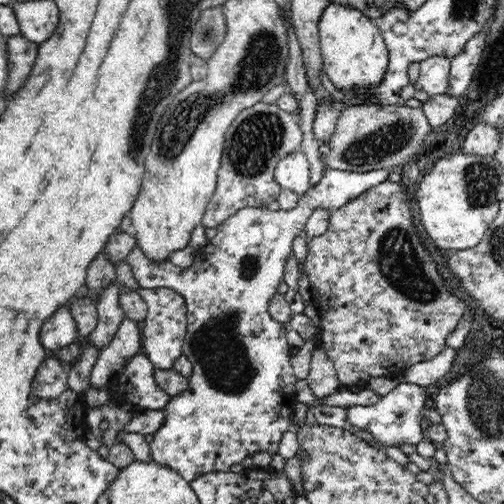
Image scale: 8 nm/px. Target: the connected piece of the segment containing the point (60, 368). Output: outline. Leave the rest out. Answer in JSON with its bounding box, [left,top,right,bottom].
[31,357,68,399]

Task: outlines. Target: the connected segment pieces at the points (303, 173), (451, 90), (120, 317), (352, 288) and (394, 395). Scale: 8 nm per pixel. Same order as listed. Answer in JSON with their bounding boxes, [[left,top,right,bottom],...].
[[274,150,311,195],[443,30,486,99],[88,281,125,348],[305,182,467,386],[345,382,426,452]]

